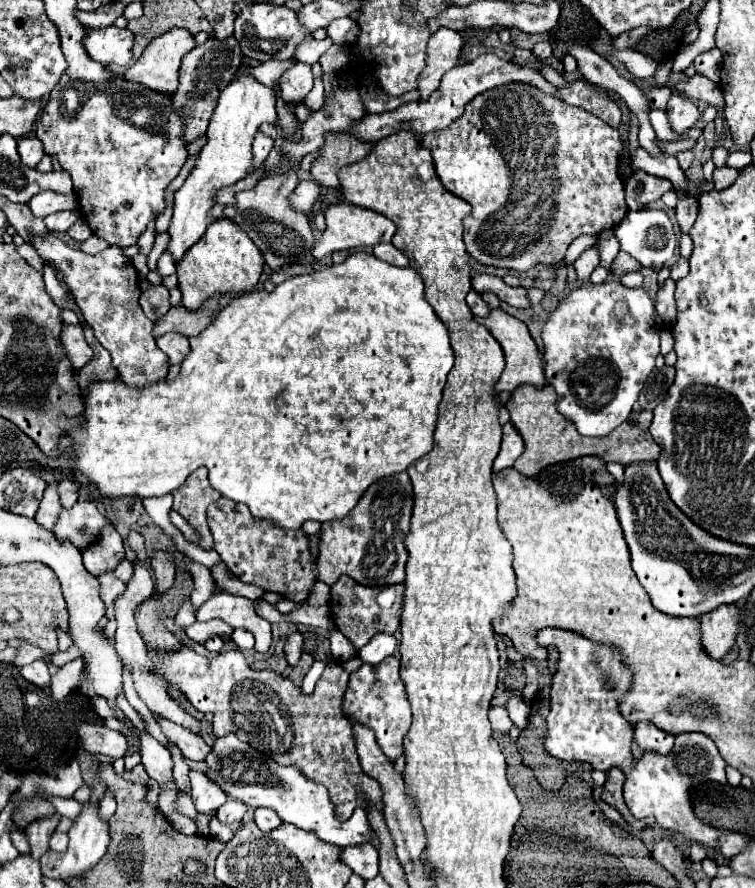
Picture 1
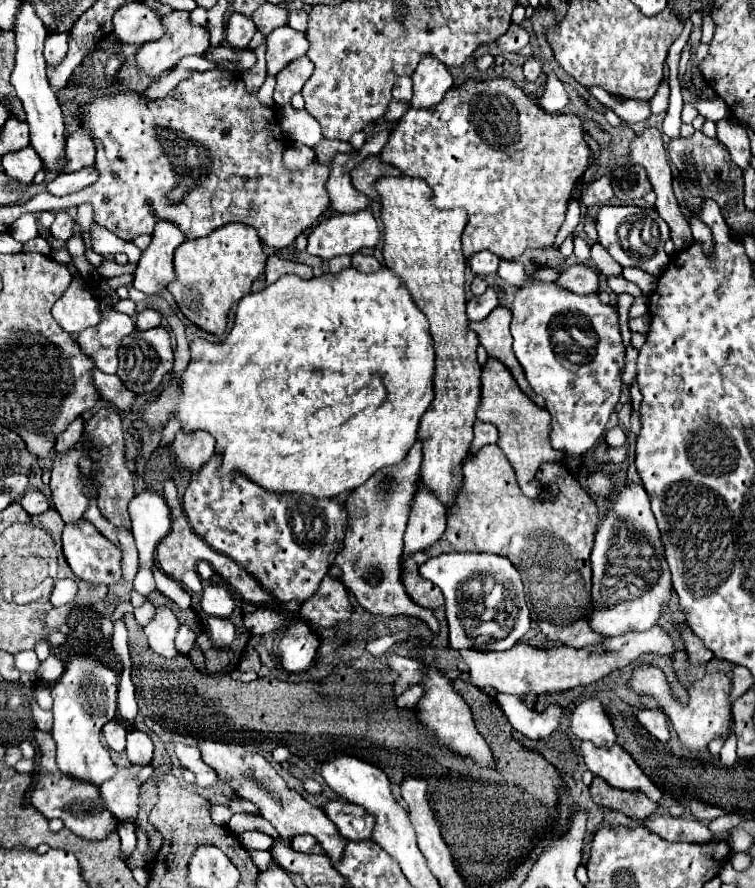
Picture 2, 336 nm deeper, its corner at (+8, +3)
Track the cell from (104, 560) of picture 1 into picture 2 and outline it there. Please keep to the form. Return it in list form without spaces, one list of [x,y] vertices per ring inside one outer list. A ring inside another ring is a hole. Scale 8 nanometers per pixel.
[[[72,449],[66,453],[56,453],[54,457],[50,489],[56,499],[56,511],[60,513],[64,523],[78,523],[90,503],[90,483],[82,479],[78,469],[80,455],[80,449]]]

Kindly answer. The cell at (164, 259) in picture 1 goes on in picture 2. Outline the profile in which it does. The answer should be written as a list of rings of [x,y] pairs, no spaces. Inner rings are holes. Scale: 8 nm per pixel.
[[[98,223],[90,225],[90,243],[92,243],[92,251],[98,255],[116,255],[116,253],[126,253],[128,261],[138,265],[142,251],[132,243],[132,241],[124,241],[120,237],[116,237],[114,233],[110,233],[108,229],[100,227]]]

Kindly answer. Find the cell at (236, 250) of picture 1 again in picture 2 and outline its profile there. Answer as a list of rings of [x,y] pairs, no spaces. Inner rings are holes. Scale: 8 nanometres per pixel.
[[[228,223],[206,237],[186,239],[174,253],[176,279],[168,285],[180,311],[208,333],[222,335],[228,321],[228,311],[250,293],[252,281],[264,271],[266,249],[260,243],[254,227]]]

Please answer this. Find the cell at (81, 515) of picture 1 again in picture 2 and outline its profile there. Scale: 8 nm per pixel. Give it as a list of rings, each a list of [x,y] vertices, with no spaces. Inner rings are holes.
[[[28,491],[24,497],[22,497],[22,507],[30,513],[30,515],[40,515],[48,509],[48,503],[46,503],[46,497],[40,493],[40,491]]]

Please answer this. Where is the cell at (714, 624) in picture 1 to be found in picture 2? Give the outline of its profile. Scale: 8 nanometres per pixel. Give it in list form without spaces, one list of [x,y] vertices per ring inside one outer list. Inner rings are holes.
[[[650,627],[648,631],[634,631],[634,633],[624,633],[618,637],[610,637],[602,645],[592,645],[592,647],[552,647],[552,649],[542,649],[542,647],[532,647],[526,643],[518,643],[508,651],[474,651],[474,649],[462,649],[460,655],[464,657],[470,673],[470,683],[476,687],[486,687],[492,685],[500,693],[516,695],[520,701],[528,693],[540,695],[540,693],[550,693],[550,691],[566,691],[578,685],[588,685],[594,683],[606,675],[610,675],[616,669],[626,667],[634,659],[638,659],[644,653],[656,653],[656,655],[674,655],[676,647],[672,643],[672,637],[664,627]]]

